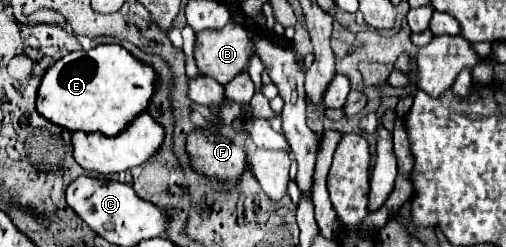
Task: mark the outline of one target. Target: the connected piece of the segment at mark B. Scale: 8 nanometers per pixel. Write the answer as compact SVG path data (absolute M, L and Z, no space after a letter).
M229 23L217 31L199 31L197 33L197 43L195 43L197 67L203 75L217 79L221 85L227 85L233 77L237 77L241 71L245 71L249 67L251 55L255 55L253 33L239 23Z

